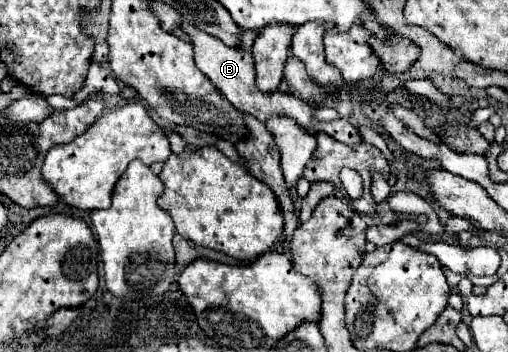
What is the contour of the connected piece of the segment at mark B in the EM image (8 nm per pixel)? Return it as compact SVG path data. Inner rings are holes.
M184 20L184 32L192 38L192 46L194 46L194 60L196 60L196 66L208 76L208 80L222 92L222 96L234 106L238 108L240 112L246 112L246 114L252 114L256 116L258 120L266 122L268 118L274 118L274 116L288 116L292 120L298 122L298 126L302 126L304 130L312 132L312 134L318 134L318 132L326 132L330 134L332 138L344 142L344 144L360 144L364 142L358 128L352 126L348 120L332 120L332 122L320 122L314 118L314 106L292 96L292 94L286 94L286 92L272 92L272 94L264 94L256 88L254 84L254 78L256 78L256 72L254 72L254 66L252 66L252 54L250 52L244 52L240 48L232 48L232 46L226 46L222 40L218 38L212 38L210 34L204 34L202 30L196 30L196 26L188 24Z

